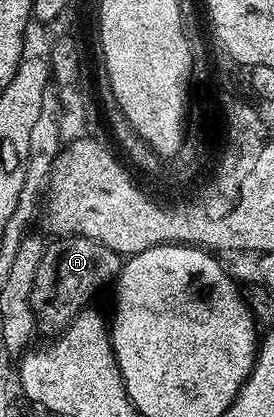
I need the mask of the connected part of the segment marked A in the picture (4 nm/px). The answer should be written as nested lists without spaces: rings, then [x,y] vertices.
[[[58,238],[51,241],[40,260],[40,268],[36,268],[36,280],[30,297],[41,333],[53,335],[65,331],[70,321],[87,309],[93,303],[90,301],[106,285],[107,289],[117,279],[122,263],[123,259],[116,251],[96,240]]]

